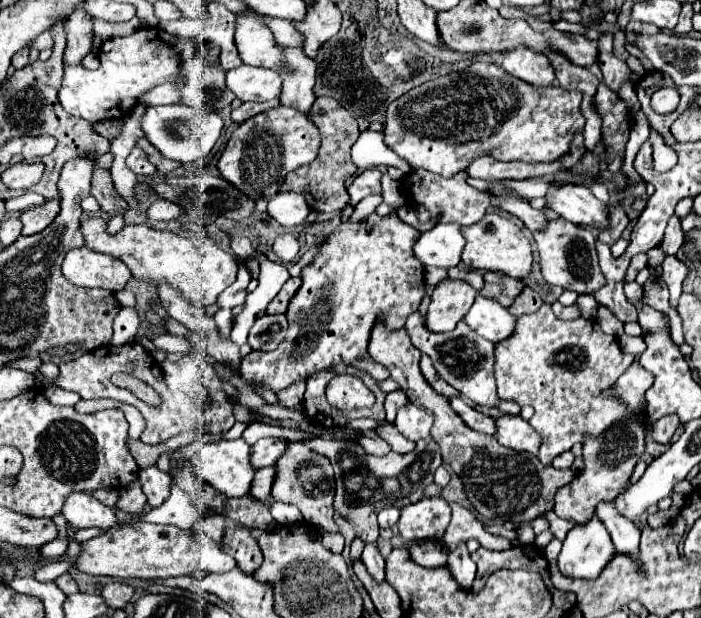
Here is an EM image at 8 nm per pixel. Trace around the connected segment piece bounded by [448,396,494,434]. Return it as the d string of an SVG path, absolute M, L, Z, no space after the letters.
M452 396L448 398L452 410L476 432L484 432L484 434L494 434L494 418L478 412L476 408L472 408L470 404L466 404L460 396Z

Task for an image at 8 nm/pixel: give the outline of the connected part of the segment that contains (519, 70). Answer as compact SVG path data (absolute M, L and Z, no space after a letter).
M514 48L512 52L508 52L504 56L502 68L508 74L532 84L534 88L550 86L556 82L550 60L542 52L532 52L530 48Z

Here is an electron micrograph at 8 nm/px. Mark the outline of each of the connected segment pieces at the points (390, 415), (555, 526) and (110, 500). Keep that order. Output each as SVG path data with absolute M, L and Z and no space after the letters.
M394 390L394 392L388 392L386 394L386 400L384 400L384 410L386 410L386 420L388 422L394 422L396 418L396 412L408 404L408 398L402 390Z
M546 512L546 514L542 514L542 518L546 518L546 520L548 520L550 530L554 532L554 536L566 536L566 534L570 532L570 528L574 526L572 522L558 518L554 512Z
M106 488L106 490L96 490L94 492L94 498L98 498L102 504L106 504L108 508L116 508L118 500L120 500L120 494L118 490L112 490L112 488Z

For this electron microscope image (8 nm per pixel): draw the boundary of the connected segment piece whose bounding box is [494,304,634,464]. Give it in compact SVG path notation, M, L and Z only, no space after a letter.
M542 304L536 312L516 318L514 332L494 344L494 358L498 398L534 408L530 426L542 438L538 448L542 464L582 442L582 434L598 436L624 416L624 408L616 400L602 398L600 390L610 388L634 356L624 354L618 338L604 334L596 320L558 320L550 304Z

